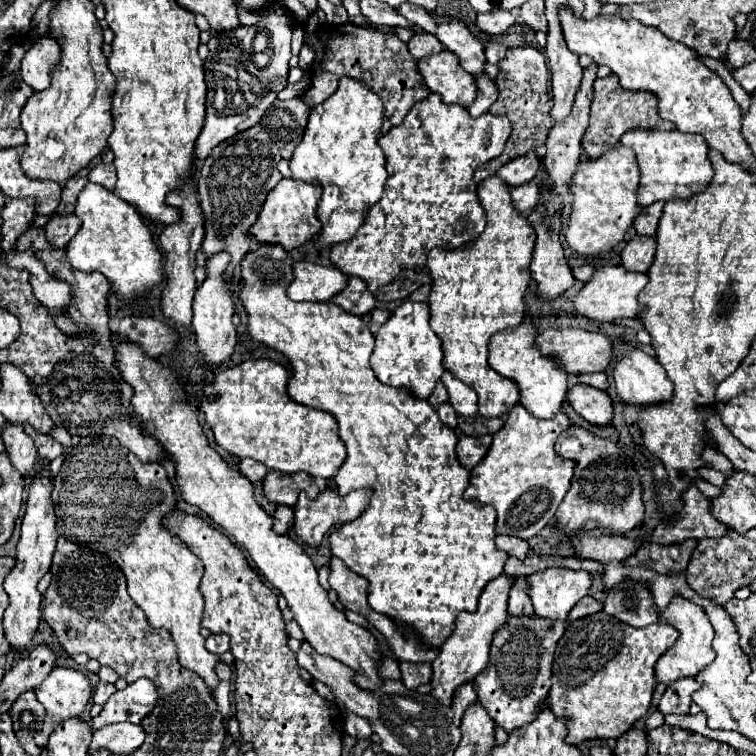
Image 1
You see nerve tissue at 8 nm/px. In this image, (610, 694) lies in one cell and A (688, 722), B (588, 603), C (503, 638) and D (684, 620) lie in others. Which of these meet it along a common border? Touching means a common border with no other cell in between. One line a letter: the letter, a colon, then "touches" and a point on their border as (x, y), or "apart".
A: apart
B: touches (586, 615)
C: touches (552, 663)
D: touches (668, 649)

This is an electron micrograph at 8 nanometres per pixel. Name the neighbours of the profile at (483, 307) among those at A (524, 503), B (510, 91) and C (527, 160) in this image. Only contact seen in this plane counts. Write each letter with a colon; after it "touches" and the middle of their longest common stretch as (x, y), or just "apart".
A: touches (511, 409)
B: touches (485, 178)
C: touches (503, 181)

